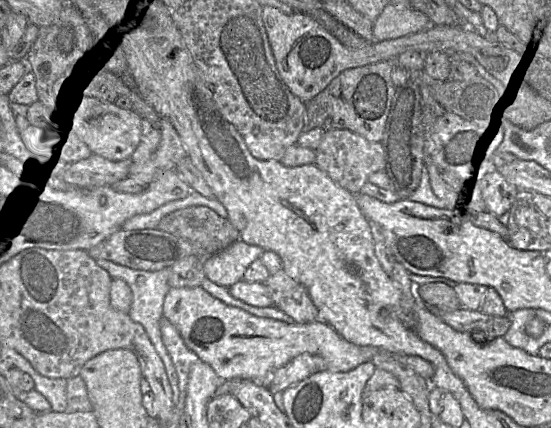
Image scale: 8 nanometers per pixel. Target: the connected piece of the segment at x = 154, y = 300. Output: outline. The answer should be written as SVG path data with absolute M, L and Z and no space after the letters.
M94 260L96 264L106 270L113 279L122 279L130 287L132 291L132 304L128 314L133 321L143 326L158 356L163 362L166 375L168 377L172 390L172 401L174 405L177 404L179 400L178 377L172 359L163 343L160 329L160 320L163 317L164 299L169 289L171 288L169 286L169 276L171 268L164 268L159 271L145 271L132 269L127 266L122 266L109 260Z

